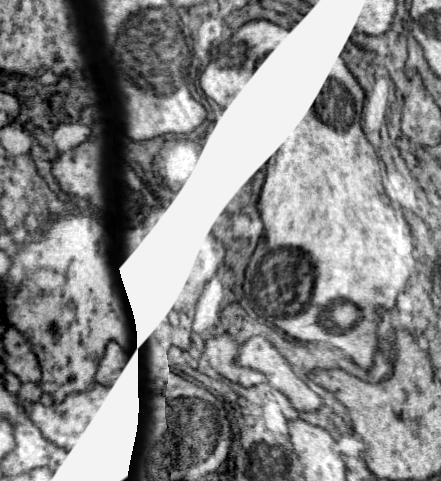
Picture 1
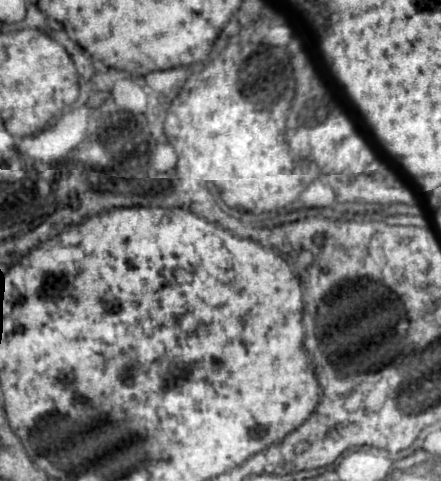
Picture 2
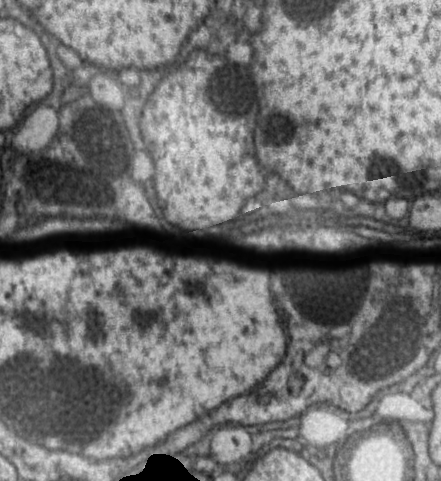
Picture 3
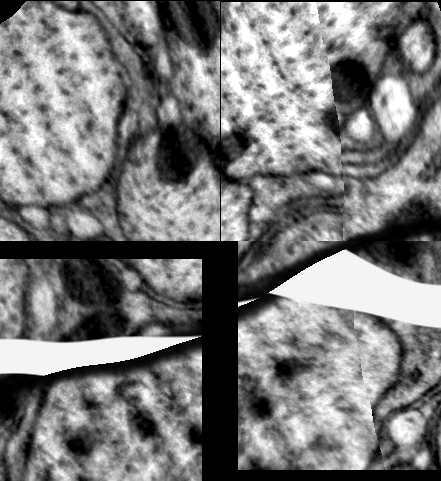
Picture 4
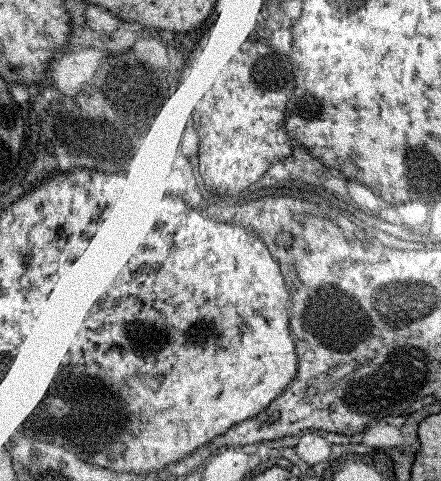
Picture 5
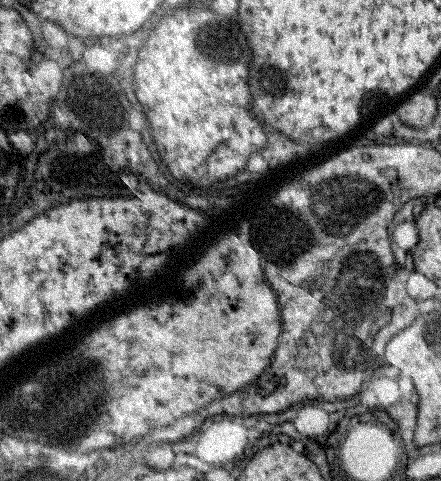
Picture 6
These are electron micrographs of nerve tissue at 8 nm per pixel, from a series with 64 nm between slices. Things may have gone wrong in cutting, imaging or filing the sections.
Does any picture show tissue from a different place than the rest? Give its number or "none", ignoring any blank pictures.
1

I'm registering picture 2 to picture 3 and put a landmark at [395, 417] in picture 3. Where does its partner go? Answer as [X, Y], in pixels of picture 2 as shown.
[438, 455]

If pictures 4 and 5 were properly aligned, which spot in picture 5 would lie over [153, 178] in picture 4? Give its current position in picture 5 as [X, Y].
[245, 69]

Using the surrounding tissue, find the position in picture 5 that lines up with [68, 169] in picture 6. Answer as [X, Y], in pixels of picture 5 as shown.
[70, 132]

